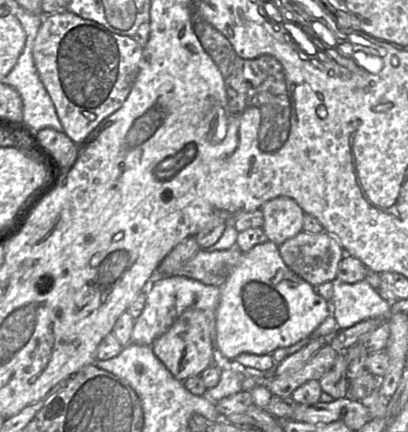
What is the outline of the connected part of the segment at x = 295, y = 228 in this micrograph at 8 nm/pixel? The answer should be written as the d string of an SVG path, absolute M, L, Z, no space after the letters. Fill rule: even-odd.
M285 196L276 197L265 202L262 205L261 210L264 216L264 224L262 229L268 240L272 241L277 246L280 246L286 240L303 231L303 220L305 212L292 198Z

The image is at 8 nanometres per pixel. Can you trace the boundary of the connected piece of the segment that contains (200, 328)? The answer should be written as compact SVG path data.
M198 309L185 310L151 347L159 360L180 381L199 376L213 364L213 343L209 322L204 312Z

